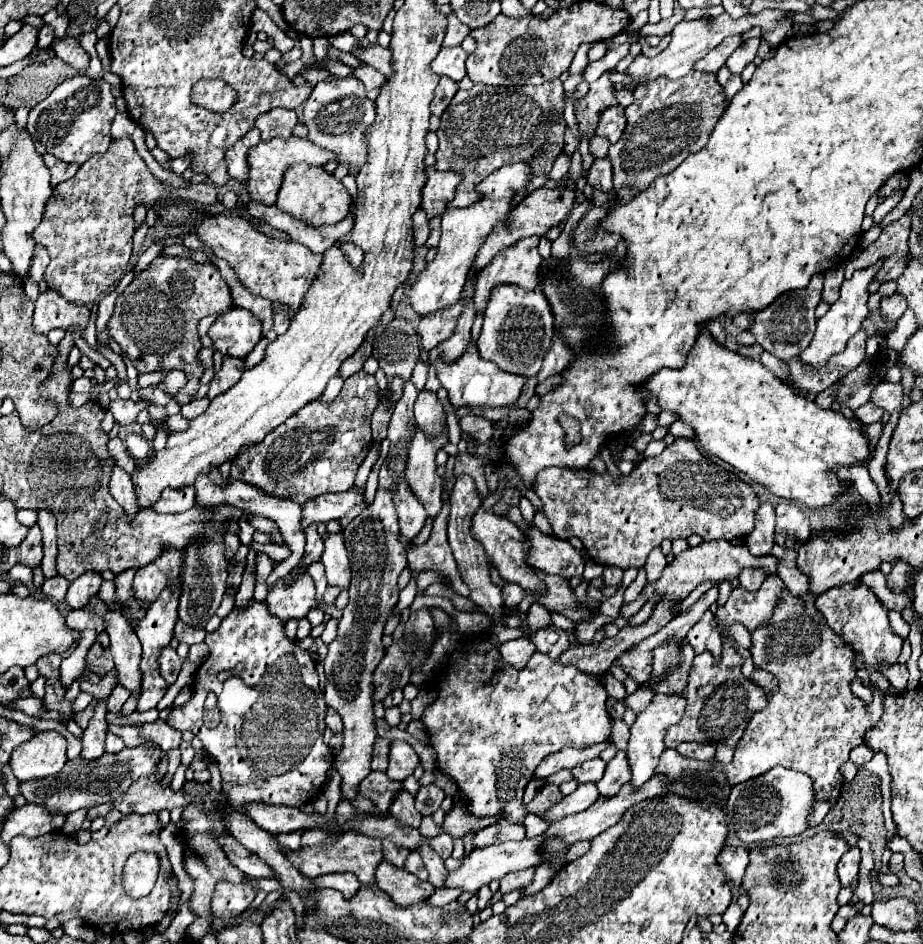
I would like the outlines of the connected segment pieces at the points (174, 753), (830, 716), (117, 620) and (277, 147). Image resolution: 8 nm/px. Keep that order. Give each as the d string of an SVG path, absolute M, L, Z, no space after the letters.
M179 748L177 749L172 749L170 751L168 751L168 757L169 757L169 764L168 764L168 770L167 770L167 775L164 778L164 781L162 781L163 785L170 785L172 780L173 780L173 776L174 773L176 772L178 766L180 765L180 761L181 761L181 751Z
M784 589L772 621L750 631L754 667L772 673L778 681L778 691L766 691L768 705L752 715L734 749L732 763L714 765L724 771L730 785L754 779L778 765L796 769L812 777L814 801L828 801L832 809L844 785L838 769L848 761L848 753L864 743L864 733L880 719L884 693L872 687L872 703L868 707L850 691L850 683L856 677L852 669L854 653L820 617L814 599L814 595L794 597Z
M96 595L90 599L88 605L94 605L96 613L106 619L106 631L110 635L110 653L116 663L118 683L124 685L132 695L140 695L142 687L142 673L140 673L140 659L142 659L142 645L130 627L130 623L120 615L104 609L102 599Z
M292 135L288 141L284 141L284 139L272 139L268 143L262 141L248 153L248 165L250 165L250 179L248 179L248 187L246 187L248 195L264 205L274 205L282 179L284 179L284 173L288 171L288 167L302 163L302 161L306 161L308 165L324 167L328 161L336 161L336 155L328 149L320 149L318 145L312 145L312 141L308 141L306 137L296 137L296 135Z

